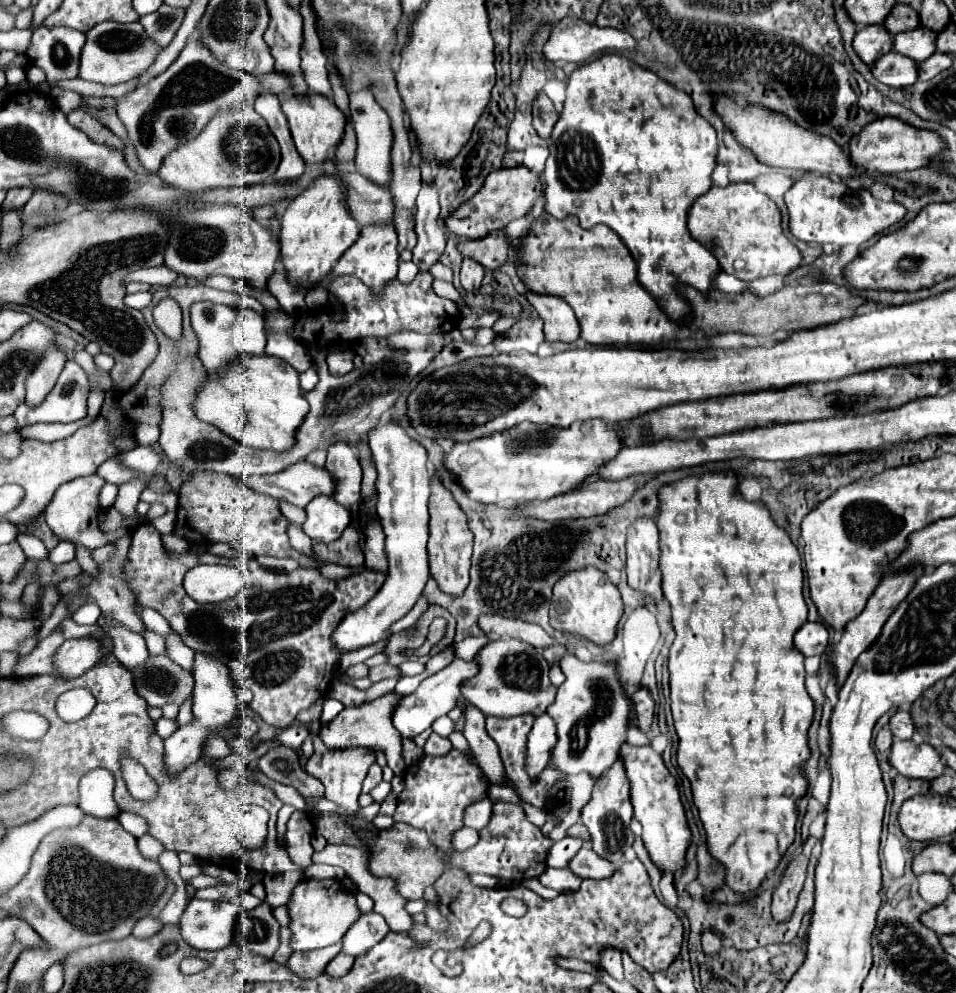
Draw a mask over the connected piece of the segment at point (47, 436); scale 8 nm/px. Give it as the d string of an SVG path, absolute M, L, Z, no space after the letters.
M79 420L75 424L35 424L35 426L25 426L19 430L19 434L23 438L37 438L41 442L53 442L53 440L61 440L61 438L67 438L71 436L77 428L81 426L87 426L91 424L93 420Z

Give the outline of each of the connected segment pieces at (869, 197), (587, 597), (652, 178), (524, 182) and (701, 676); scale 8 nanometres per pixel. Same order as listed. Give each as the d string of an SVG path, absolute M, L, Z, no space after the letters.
M803 174L785 194L785 204L789 212L789 232L803 242L815 244L835 244L839 248L853 244L861 246L875 234L887 230L889 226L901 222L907 214L905 206L891 200L877 200L867 188L849 186L845 182L831 182L823 174Z
M585 568L581 572L571 572L563 576L555 588L551 598L551 626L559 632L583 636L595 646L607 646L615 638L617 624L623 616L623 600L607 578L605 572L597 568Z
M603 54L601 58L583 64L581 68L575 70L575 74L569 76L569 84L567 84L567 100L563 104L563 112L559 114L559 120L553 128L553 134L549 138L549 158L547 158L547 168L541 174L541 180L545 184L545 198L547 198L547 206L545 212L549 212L551 216L577 216L579 224L583 228L587 226L595 226L595 224L605 224L611 230L615 230L619 234L619 238L625 242L625 246L629 248L633 260L637 262L637 270L639 270L639 282L645 290L649 290L659 306L667 312L667 316L675 322L685 322L691 314L689 304L675 292L677 284L691 284L693 288L707 292L711 288L711 280L715 278L715 274L719 272L719 264L717 258L713 256L713 252L709 252L709 248L705 248L701 242L693 240L691 232L687 230L687 210L691 208L693 200L699 198L701 194L707 192L707 188L711 188L711 172L715 168L715 160L717 160L717 136L713 126L701 118L695 110L695 104L691 100L689 94L685 94L683 90L677 90L675 86L667 84L663 78L659 78L655 72L637 66L635 62L631 62L625 56L611 56L611 54Z
M517 166L517 168L511 168L511 170L497 170L497 172L491 172L485 178L483 188L471 200L467 200L459 208L455 208L443 220L443 224L455 236L465 236L465 238L471 238L471 240L483 238L489 232L501 230L509 222L525 216L539 196L541 196L541 180L539 180L539 176L535 176L525 166Z
M713 472L713 474L701 474L701 476L689 476L675 484L669 484L661 488L659 500L661 500L661 514L659 514L659 532L661 532L661 574L663 574L663 596L671 604L673 610L673 628L675 628L675 640L671 644L669 652L669 690L671 690L671 714L673 714L673 726L679 736L677 744L677 764L691 782L693 790L693 802L699 810L699 818L703 822L705 834L707 834L707 850L709 854L723 864L725 868L725 884L737 892L745 894L751 890L757 890L761 882L767 878L769 872L773 872L787 848L795 840L795 824L797 824L797 800L805 796L807 792L807 778L803 774L803 764L811 756L809 748L809 726L813 722L813 700L805 690L805 666L801 652L793 646L793 634L807 622L807 604L803 600L803 568L801 568L801 556L797 546L791 542L789 534L783 528L777 528L773 524L769 510L759 502L747 502L743 498L737 498L737 476L733 472Z

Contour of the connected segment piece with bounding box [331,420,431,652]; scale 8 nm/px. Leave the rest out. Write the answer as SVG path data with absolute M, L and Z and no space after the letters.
M395 422L369 430L369 448L377 466L377 514L385 530L385 550L389 556L389 580L381 586L377 596L363 608L349 612L333 632L333 646L339 652L353 652L387 638L389 626L403 618L421 596L427 574L427 538L429 538L429 468L427 450Z

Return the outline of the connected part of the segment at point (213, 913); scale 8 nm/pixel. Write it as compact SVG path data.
M191 898L181 920L183 940L197 950L221 950L231 944L241 908L235 902L209 902Z

